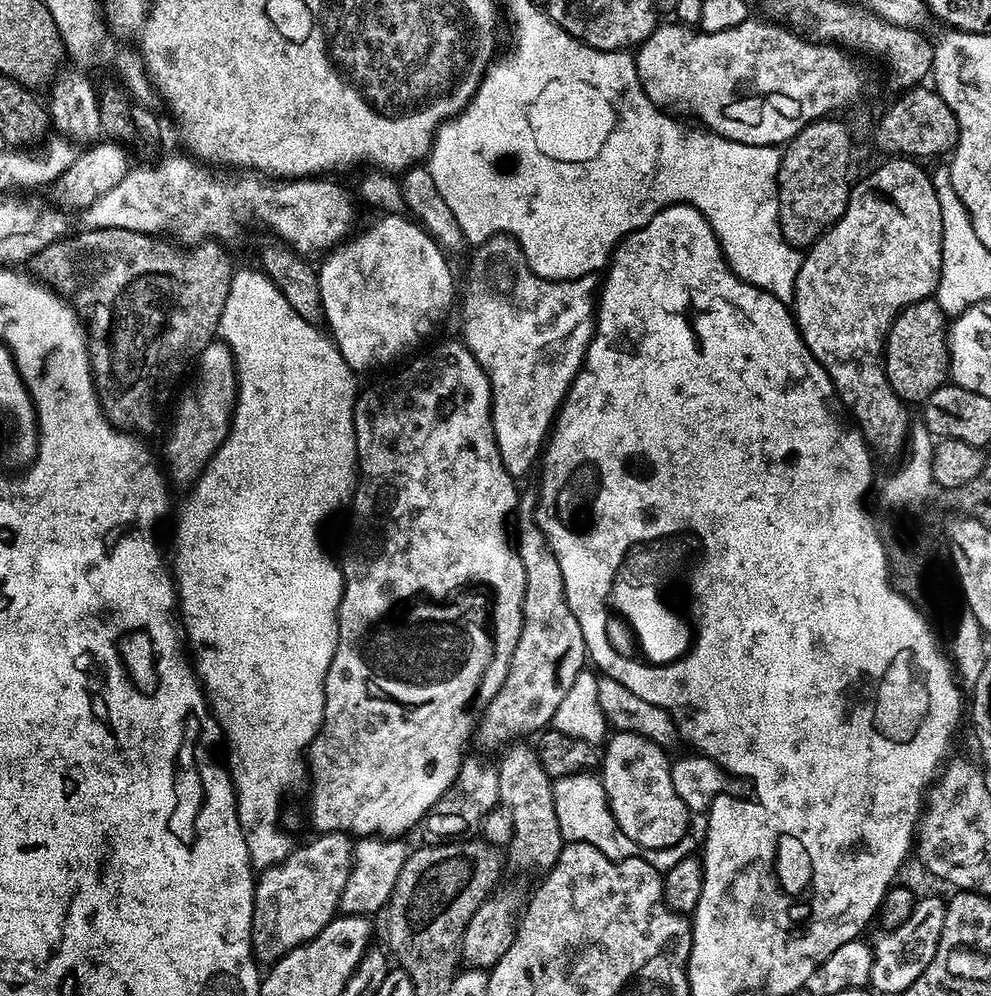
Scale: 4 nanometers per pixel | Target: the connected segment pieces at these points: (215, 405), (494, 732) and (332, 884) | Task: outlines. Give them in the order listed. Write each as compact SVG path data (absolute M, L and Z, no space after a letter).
M213 342L206 345L202 351L200 351L198 357L198 365L200 364L200 385L196 388L196 400L188 400L180 408L180 413L176 416L176 425L172 428L172 433L168 436L168 468L166 464L166 472L173 481L177 480L180 484L185 484L185 486L191 485L193 482L199 480L200 473L203 472L206 465L208 465L209 460L212 459L212 455L218 450L220 443L225 440L228 436L228 430L230 427L230 421L232 419L232 409L236 407L236 394L238 391L238 377L236 375L236 366L234 359L232 357L232 351L228 348L228 345L223 342Z
M535 491L519 497L518 517L520 530L516 534L516 544L524 544L524 555L520 557L526 570L526 590L524 591L524 617L522 630L518 634L518 646L514 646L510 666L498 694L487 706L478 721L478 740L484 748L503 749L511 745L517 738L528 738L528 735L539 733L551 725L554 710L558 710L562 698L566 698L566 690L574 686L574 678L586 668L586 649L582 638L582 626L578 626L578 618L574 618L574 610L570 610L570 602L566 598L566 586L562 582L562 570L558 570L558 558L554 558L548 538L538 519L538 496Z
M325 832L309 844L293 847L292 853L281 864L263 869L256 880L256 901L252 915L252 951L257 961L275 962L290 950L314 938L337 915L342 890L352 869L354 840L347 832Z

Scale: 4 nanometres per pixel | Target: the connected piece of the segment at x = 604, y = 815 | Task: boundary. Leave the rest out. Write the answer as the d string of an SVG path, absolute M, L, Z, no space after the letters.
M591 771L576 772L573 776L561 776L553 783L554 810L558 814L558 826L565 841L581 840L606 854L611 860L625 860L637 855L638 849L618 826L608 805L599 775Z

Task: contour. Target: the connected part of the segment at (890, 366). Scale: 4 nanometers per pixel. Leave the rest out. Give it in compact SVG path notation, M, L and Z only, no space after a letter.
M932 298L914 302L897 314L884 339L884 369L901 400L923 402L949 379L948 329L944 311Z

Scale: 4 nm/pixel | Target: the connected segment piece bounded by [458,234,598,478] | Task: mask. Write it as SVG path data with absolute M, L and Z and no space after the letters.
M494 234L483 244L475 245L476 253L472 256L472 261L468 264L468 277L462 284L462 295L458 300L458 312L464 319L463 343L474 354L474 358L484 368L484 373L488 376L488 382L492 385L492 433L496 436L496 445L500 451L500 457L504 463L504 468L513 478L521 478L532 467L537 467L542 453L546 448L546 441L554 427L554 421L559 413L560 405L564 403L564 397L568 394L568 387L574 382L574 378L580 373L580 367L584 364L584 355L592 341L592 334L596 330L596 305L598 303L598 280L595 275L580 276L577 280L547 280L532 271L524 258L524 251L520 249L520 244L515 236L507 234Z

